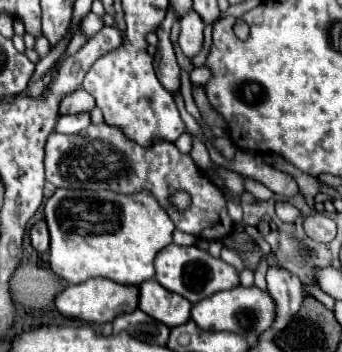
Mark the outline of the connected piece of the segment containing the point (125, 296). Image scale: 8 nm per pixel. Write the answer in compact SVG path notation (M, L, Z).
M101 278L87 280L85 284L67 286L61 294L57 294L55 306L57 306L57 312L65 318L105 324L105 322L115 320L119 314L133 312L137 308L137 288L117 286L117 284L113 284L113 280L101 280Z

